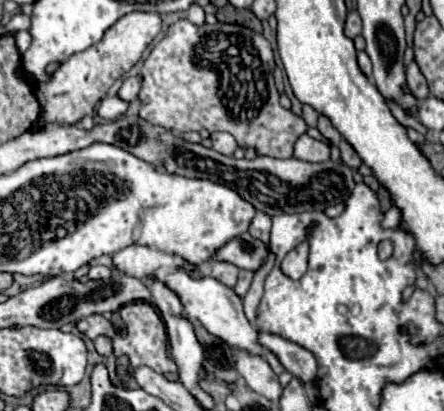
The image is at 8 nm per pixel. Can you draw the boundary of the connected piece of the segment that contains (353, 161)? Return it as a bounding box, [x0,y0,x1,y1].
[340,140,362,168]

